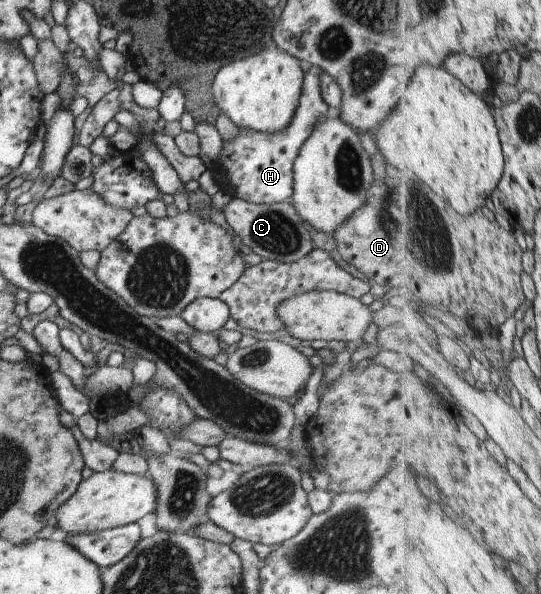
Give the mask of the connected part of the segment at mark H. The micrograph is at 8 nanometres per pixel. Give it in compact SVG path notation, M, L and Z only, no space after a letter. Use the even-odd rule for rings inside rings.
M312 68L303 75L303 87L300 90L293 118L286 129L278 133L256 133L249 129L239 129L231 140L222 140L221 148L213 162L205 168L213 174L219 186L230 198L241 199L248 203L268 205L278 203L292 195L292 166L299 147L312 131L314 123L323 119L327 105L321 98L319 70Z

